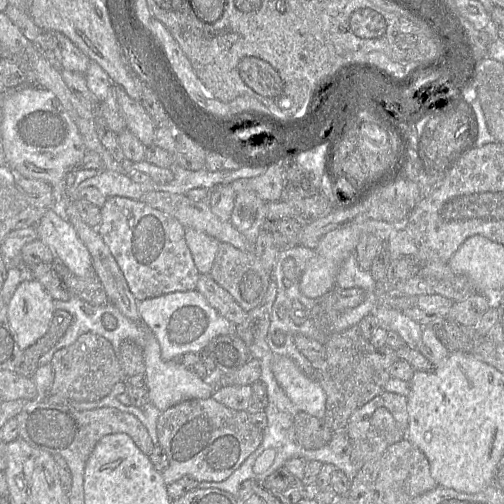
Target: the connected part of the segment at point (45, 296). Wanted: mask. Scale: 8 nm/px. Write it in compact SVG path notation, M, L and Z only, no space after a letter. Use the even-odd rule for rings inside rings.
M37 280L22 281L7 304L7 318L18 346L25 350L46 334L55 311L53 298Z

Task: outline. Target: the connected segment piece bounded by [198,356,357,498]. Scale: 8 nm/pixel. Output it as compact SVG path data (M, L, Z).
M263 356L259 362L261 368L259 381L265 384L268 396L268 404L264 410L267 416L267 426L263 431L263 440L256 451L252 453L226 480L221 482L199 482L198 488L216 488L229 492L238 498L238 491L242 482L245 480L264 481L267 476L272 474L278 468L284 467L285 463L292 458L303 458L307 462L319 461L321 463L332 464L337 469L343 471L348 478L352 480L357 474L357 464L352 462L350 456L335 453L329 445L317 450L307 450L298 444L294 431L294 417L299 410L278 385L271 370L270 356Z

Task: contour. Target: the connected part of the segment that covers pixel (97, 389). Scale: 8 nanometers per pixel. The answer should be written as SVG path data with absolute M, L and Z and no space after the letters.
M91 332L80 335L73 344L56 351L50 364L54 380L48 394L77 402L100 400L110 394L117 382L125 380L111 343Z

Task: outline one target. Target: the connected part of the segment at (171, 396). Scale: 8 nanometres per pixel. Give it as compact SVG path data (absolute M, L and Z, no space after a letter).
M149 328L148 340L144 347L144 364L150 403L160 412L187 400L211 398L216 388L221 388L211 386L187 371L181 363L181 358L179 361L163 360L160 346Z

